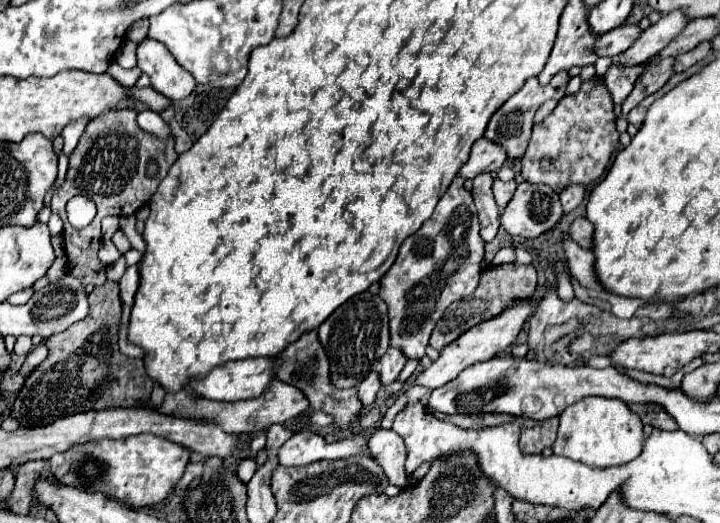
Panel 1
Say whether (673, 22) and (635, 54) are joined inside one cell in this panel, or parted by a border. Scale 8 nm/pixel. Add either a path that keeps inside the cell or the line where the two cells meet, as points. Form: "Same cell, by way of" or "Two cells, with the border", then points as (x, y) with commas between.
Same cell, by way of (653, 38)

